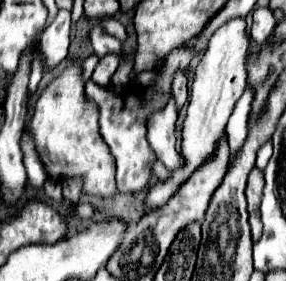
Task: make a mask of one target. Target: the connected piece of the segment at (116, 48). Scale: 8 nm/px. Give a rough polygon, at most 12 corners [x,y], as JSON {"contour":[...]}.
{"contour":[[91,26],[93,50],[99,58],[107,52],[119,52],[121,42],[101,26]]}

